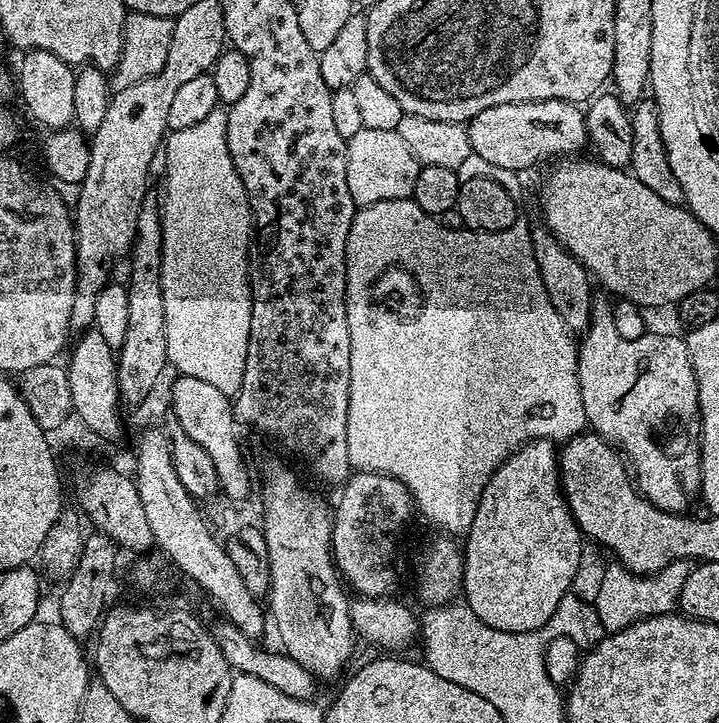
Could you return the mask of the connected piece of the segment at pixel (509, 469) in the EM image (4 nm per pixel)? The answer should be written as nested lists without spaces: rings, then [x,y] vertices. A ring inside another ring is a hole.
[[[527,440],[524,445],[512,452],[497,466],[494,474],[486,482],[486,486],[480,495],[478,510],[474,510],[474,522],[470,522],[466,535],[462,540],[464,553],[464,583],[462,585],[462,600],[468,609],[478,617],[486,626],[503,632],[534,632],[541,628],[546,621],[558,610],[558,602],[562,602],[564,596],[569,595],[574,574],[578,570],[578,558],[582,547],[582,533],[572,517],[572,509],[568,501],[564,499],[562,485],[560,483],[560,457],[558,448],[551,440]]]

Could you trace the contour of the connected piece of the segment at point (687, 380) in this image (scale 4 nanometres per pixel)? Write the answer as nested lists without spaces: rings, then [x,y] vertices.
[[[596,298],[592,301],[592,317],[579,341],[576,357],[578,386],[582,390],[588,428],[622,450],[630,461],[635,483],[651,504],[664,512],[687,513],[692,495],[695,497],[700,491],[700,399],[687,343],[681,337],[679,340],[653,330],[634,341],[620,338],[609,302]]]

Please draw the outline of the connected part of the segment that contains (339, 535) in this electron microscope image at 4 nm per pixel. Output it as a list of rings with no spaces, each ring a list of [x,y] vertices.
[[[353,471],[339,489],[340,501],[334,504],[332,517],[332,559],[347,587],[360,598],[388,598],[396,588],[396,555],[400,552],[400,539],[404,527],[414,516],[414,501],[408,487],[398,478],[381,472]]]

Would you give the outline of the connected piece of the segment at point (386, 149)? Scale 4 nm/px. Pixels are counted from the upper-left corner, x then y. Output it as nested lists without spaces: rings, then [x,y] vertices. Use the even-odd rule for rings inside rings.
[[[363,128],[346,141],[346,186],[350,186],[350,198],[357,206],[409,199],[421,167],[397,130]]]

